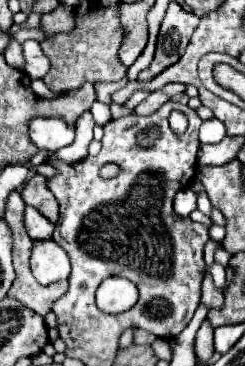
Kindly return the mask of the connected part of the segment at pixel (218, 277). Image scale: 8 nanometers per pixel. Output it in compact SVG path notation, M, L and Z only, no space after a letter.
M217 262L209 268L209 272L211 272L211 276L213 276L213 282L215 282L215 288L217 290L225 290L225 268L223 266L219 266Z

